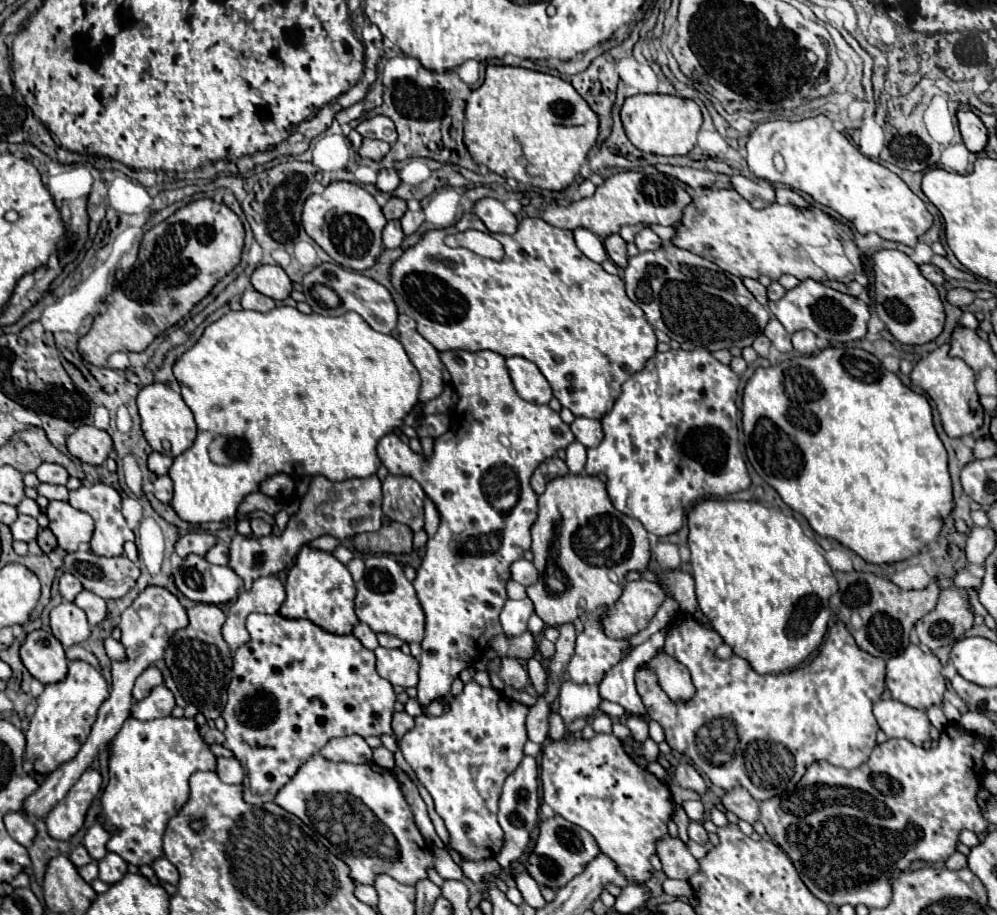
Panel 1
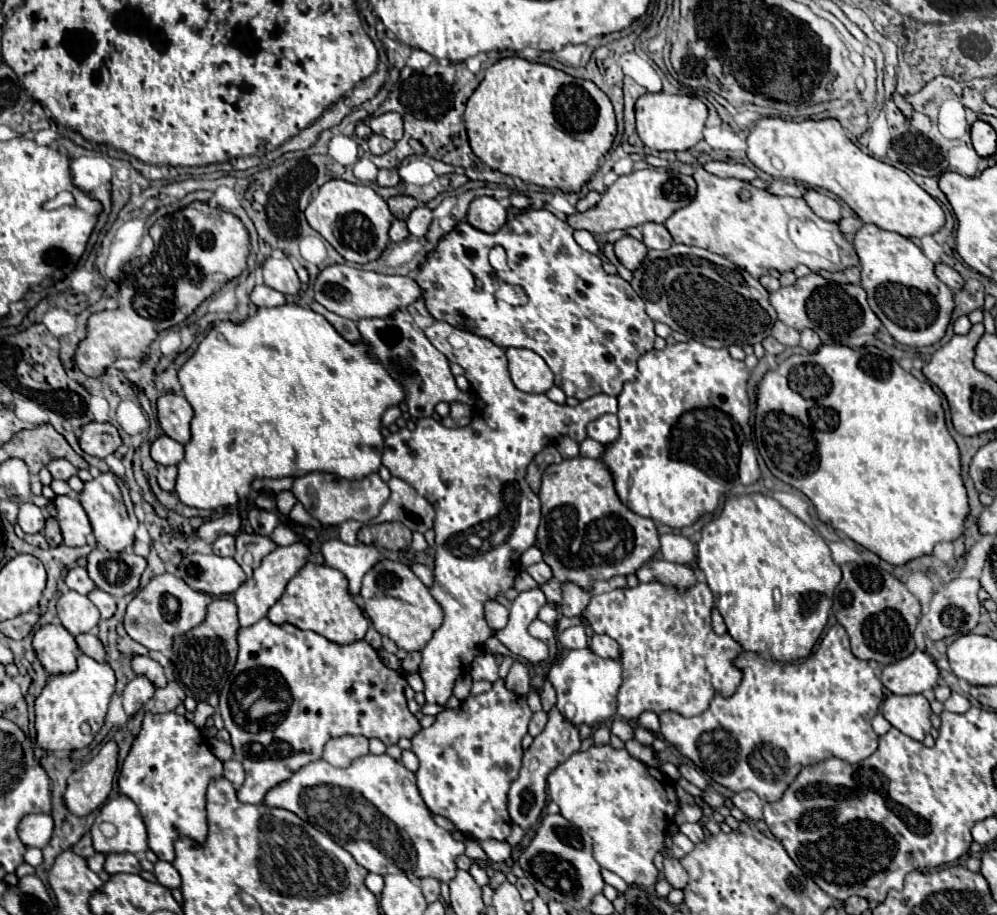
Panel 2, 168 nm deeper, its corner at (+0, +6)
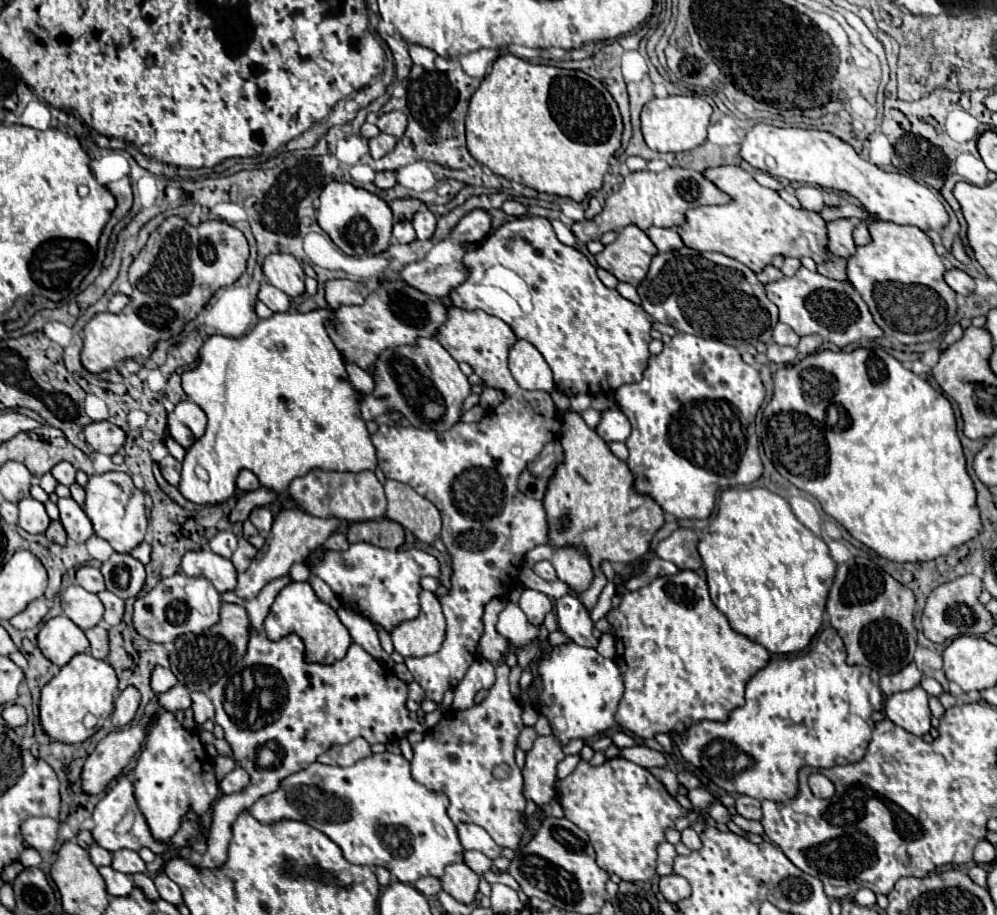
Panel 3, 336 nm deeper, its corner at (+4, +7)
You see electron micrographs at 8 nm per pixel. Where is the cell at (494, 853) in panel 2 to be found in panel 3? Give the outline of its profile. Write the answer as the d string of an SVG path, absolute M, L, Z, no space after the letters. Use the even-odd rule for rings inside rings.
M460 823L458 825L458 835L460 841L464 845L464 849L476 849L480 853L484 853L490 859L496 859L502 855L502 849L494 843L494 839L478 825L468 825L468 823Z

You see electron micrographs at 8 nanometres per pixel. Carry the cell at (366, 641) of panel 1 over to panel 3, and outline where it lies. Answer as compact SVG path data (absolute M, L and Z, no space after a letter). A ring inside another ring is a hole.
M340 607L338 611L338 617L340 621L346 625L348 633L352 635L352 639L362 645L376 661L380 661L382 665L386 663L392 663L392 657L388 653L384 653L384 649L380 647L380 641L378 641L378 633L376 629L372 627L372 623L368 623L366 619L356 619L356 615L352 615L352 611L344 611L344 607Z

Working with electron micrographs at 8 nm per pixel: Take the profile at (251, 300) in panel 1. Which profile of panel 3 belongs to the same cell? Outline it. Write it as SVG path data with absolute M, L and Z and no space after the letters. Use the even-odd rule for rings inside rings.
M264 283L260 287L260 293L258 293L258 299L270 307L274 313L284 313L284 311L290 311L290 297L286 293L282 293L280 289L276 289L274 285L270 283Z

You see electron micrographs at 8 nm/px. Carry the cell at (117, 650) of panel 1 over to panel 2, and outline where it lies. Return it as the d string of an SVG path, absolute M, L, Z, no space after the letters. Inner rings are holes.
M136 654L136 656L130 658L130 664L132 664L132 670L134 670L136 674L148 676L154 686L164 686L164 684L168 682L166 676L164 676L164 672L162 672L162 666L160 666L158 662L154 662L152 658L148 658L148 656Z

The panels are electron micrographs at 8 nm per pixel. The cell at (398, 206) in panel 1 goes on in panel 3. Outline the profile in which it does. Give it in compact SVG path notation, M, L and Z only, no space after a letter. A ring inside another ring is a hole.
M396 199L390 203L390 209L394 213L394 221L410 221L414 213L420 209L422 201L418 199Z

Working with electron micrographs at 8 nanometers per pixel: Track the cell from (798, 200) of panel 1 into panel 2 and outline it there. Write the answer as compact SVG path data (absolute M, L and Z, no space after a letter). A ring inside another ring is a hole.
M806 190L802 194L804 202L824 220L830 220L830 222L838 222L840 220L840 204L836 200L832 200L830 196L824 196L816 190Z

